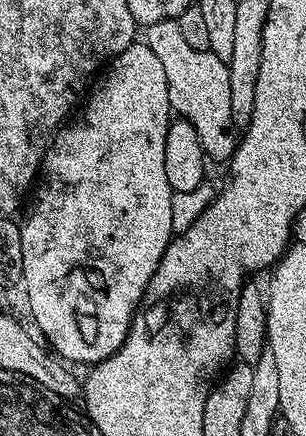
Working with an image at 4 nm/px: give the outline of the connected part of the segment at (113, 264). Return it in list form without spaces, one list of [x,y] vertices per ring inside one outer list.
[[[135,40],[126,50],[119,52],[117,58],[112,59],[111,65],[100,75],[100,78],[101,83],[98,84],[93,99],[85,107],[83,107],[84,105],[80,107],[80,110],[82,109],[81,115],[79,115],[79,110],[72,121],[62,125],[61,129],[53,135],[49,148],[45,151],[45,161],[41,163],[39,181],[36,183],[35,193],[32,195],[32,198],[34,197],[33,207],[30,208],[25,222],[20,223],[21,243],[23,244],[23,272],[21,276],[23,287],[25,286],[25,294],[29,297],[29,310],[33,313],[33,322],[41,329],[42,335],[40,334],[40,337],[48,343],[52,353],[58,359],[69,364],[74,364],[73,362],[89,362],[88,364],[102,362],[105,358],[110,358],[125,343],[129,326],[133,322],[137,307],[141,305],[141,297],[145,294],[147,284],[151,280],[151,276],[157,271],[157,265],[163,252],[169,247],[170,240],[175,236],[171,218],[173,190],[167,182],[164,167],[164,140],[171,123],[171,109],[168,102],[167,77],[163,70],[162,61],[159,60],[158,56],[155,56],[155,53],[151,52],[151,48],[144,41]]]

